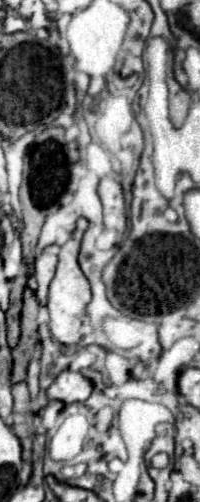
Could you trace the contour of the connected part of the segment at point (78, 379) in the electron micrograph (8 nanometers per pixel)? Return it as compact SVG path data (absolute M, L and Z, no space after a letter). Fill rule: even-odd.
M63 370L55 382L49 386L47 396L51 400L61 400L65 404L73 404L73 402L83 402L91 396L93 392L93 384L89 378L85 378L81 372L71 372L71 370Z

